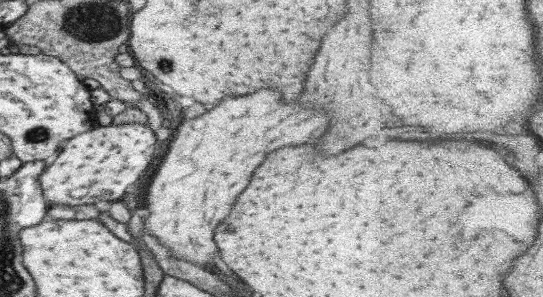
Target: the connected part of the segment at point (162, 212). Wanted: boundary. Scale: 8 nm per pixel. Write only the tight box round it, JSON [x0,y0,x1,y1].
[142,89,327,269]

